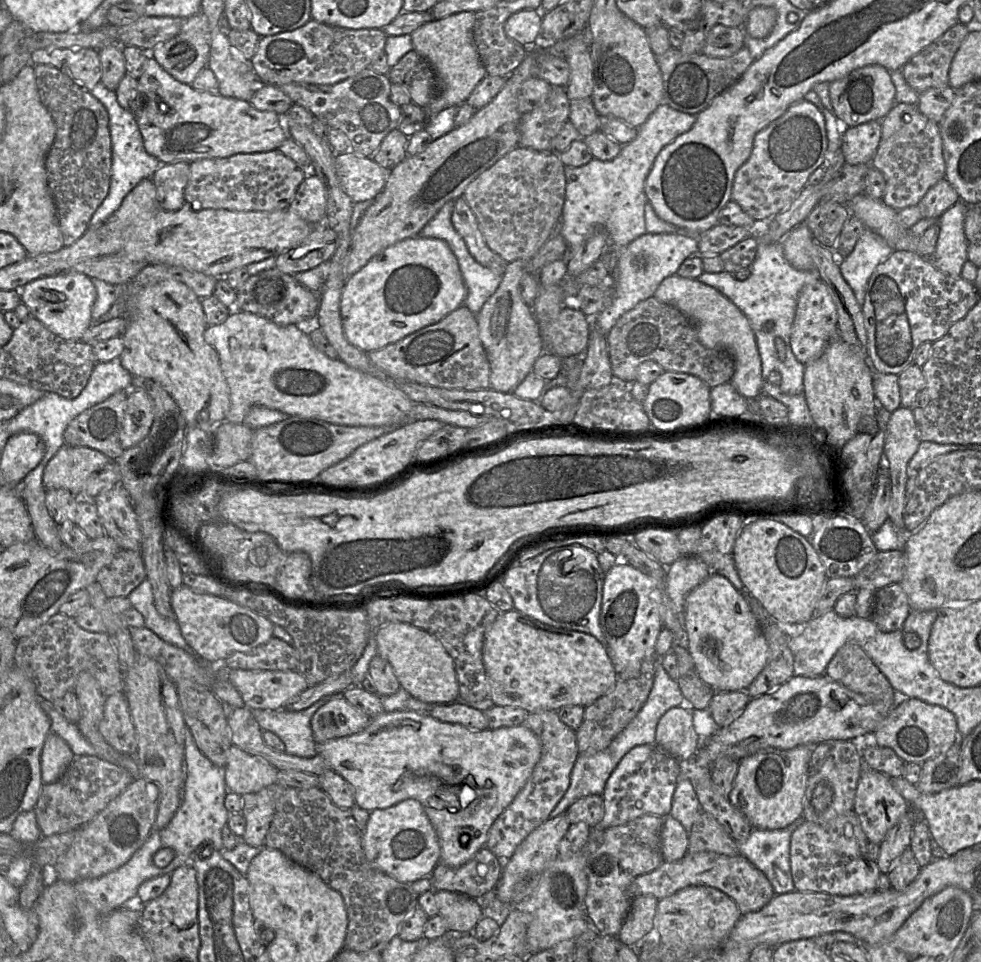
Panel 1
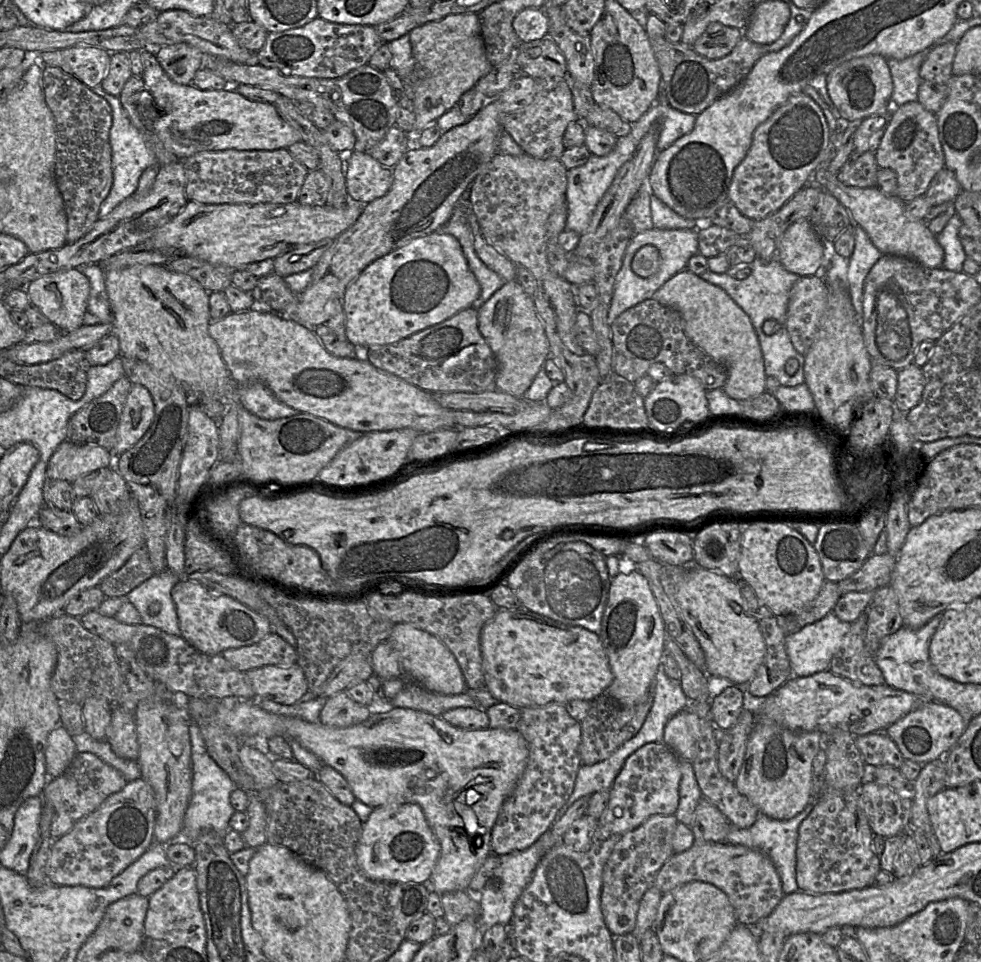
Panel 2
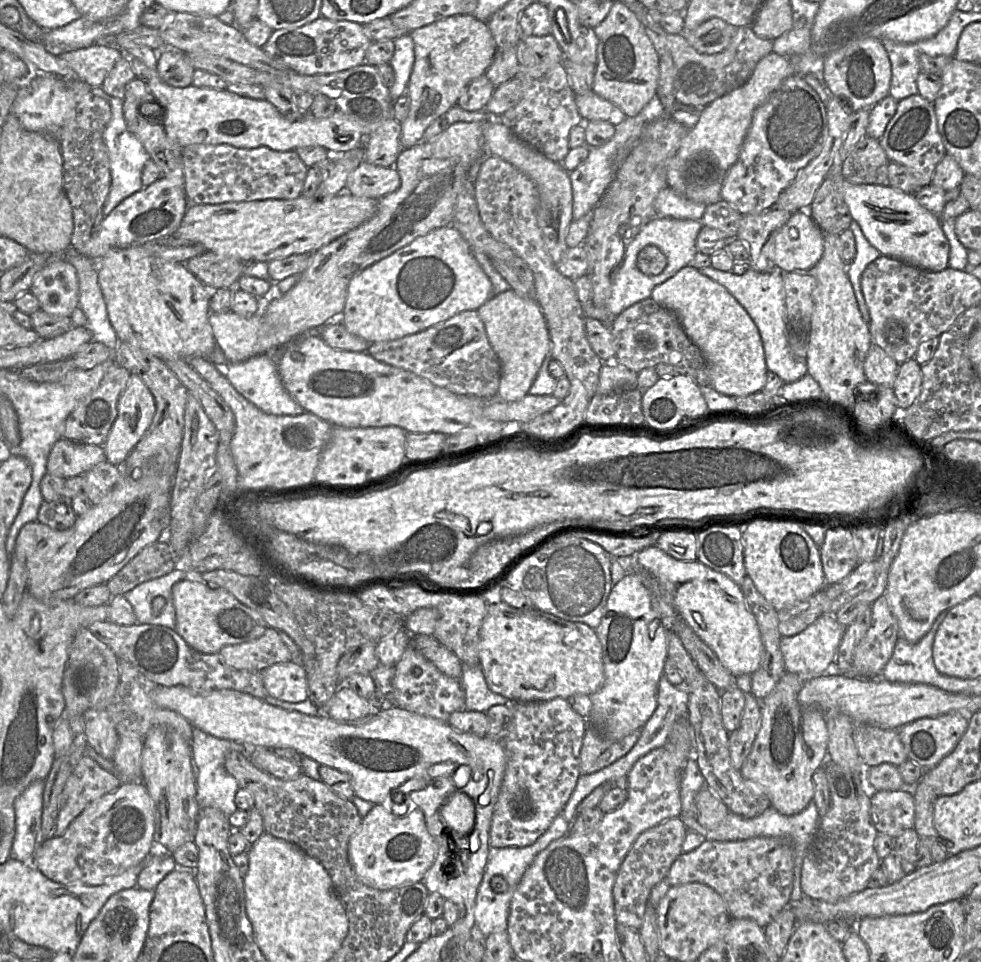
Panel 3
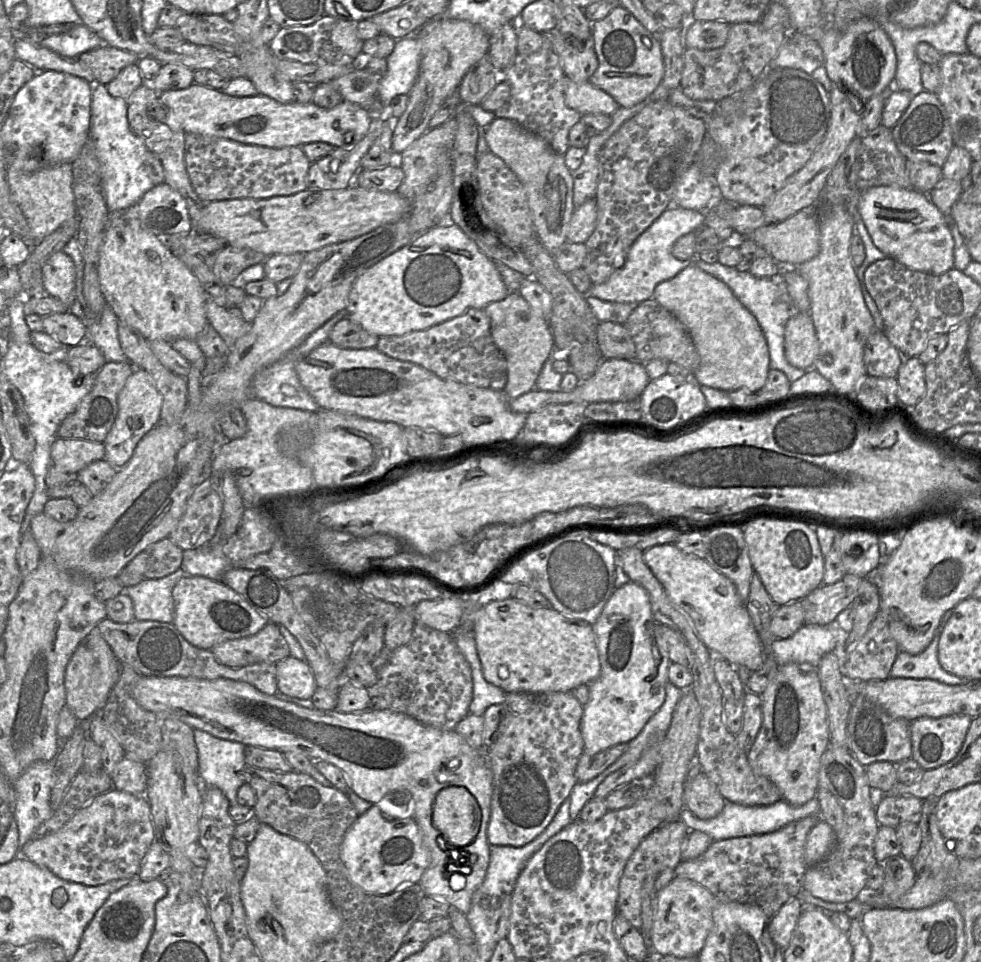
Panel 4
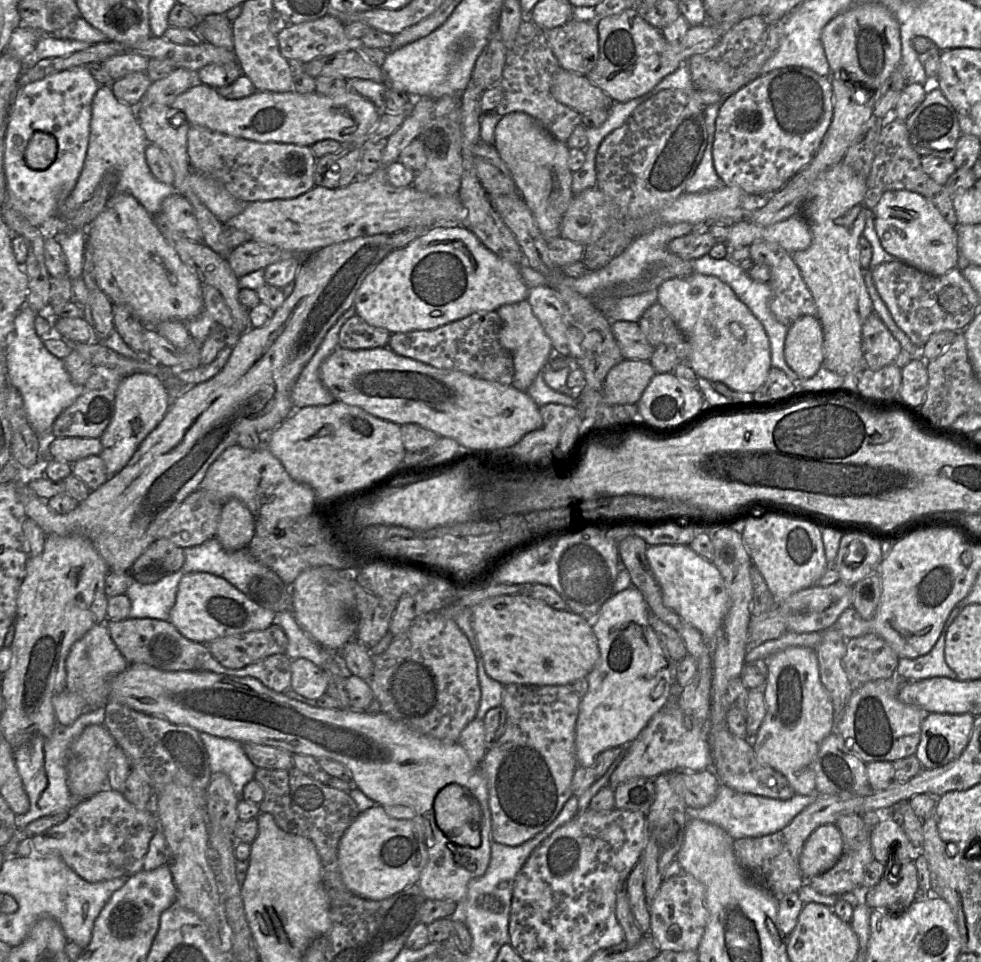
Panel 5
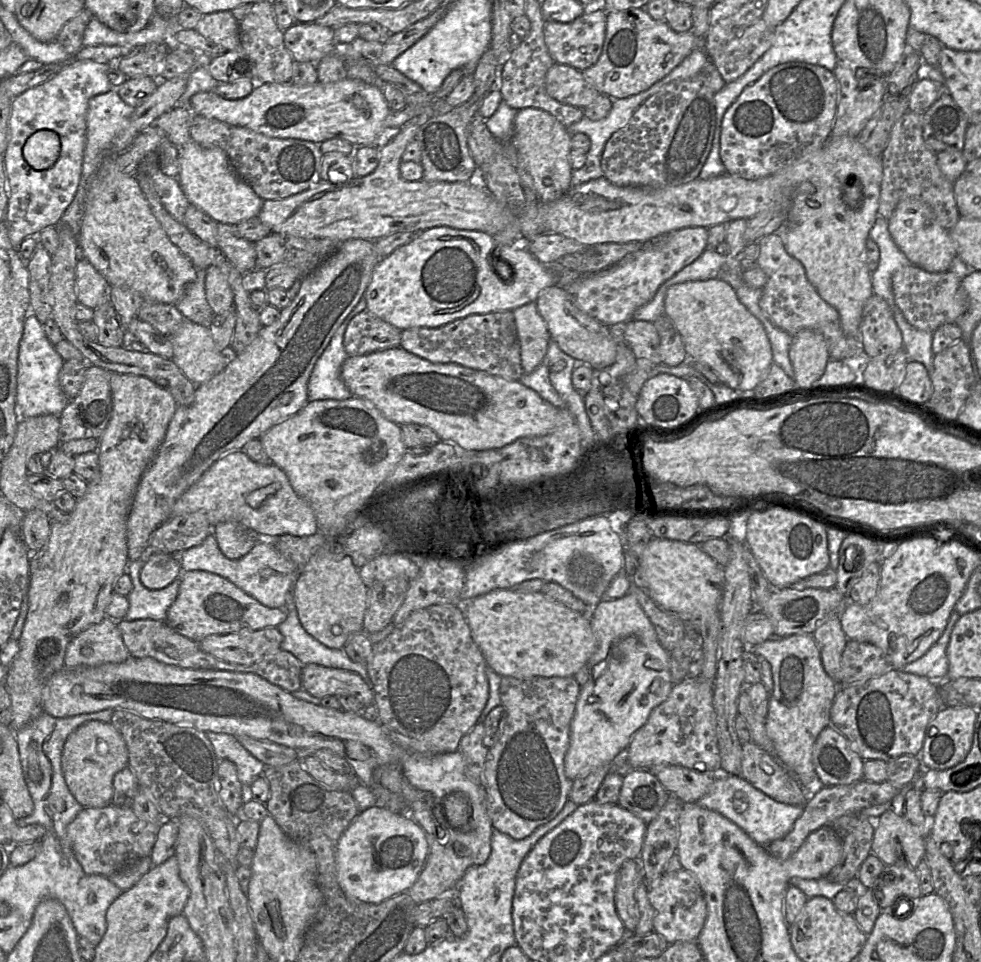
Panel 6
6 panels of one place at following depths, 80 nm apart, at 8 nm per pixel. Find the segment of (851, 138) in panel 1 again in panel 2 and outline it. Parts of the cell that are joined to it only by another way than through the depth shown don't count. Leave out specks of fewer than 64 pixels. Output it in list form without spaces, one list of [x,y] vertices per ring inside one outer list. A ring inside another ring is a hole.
[[[892,107],[889,110],[869,116],[860,121],[854,134],[854,152],[875,152],[891,120]]]

